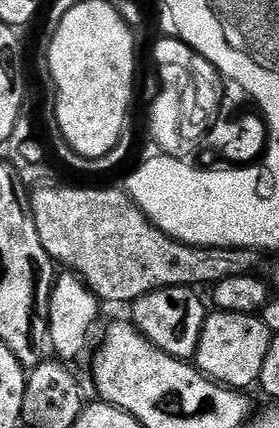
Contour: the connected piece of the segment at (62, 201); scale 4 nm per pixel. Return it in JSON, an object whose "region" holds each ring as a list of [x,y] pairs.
{"region":[[[38,186],[29,193],[30,213],[36,222],[36,234],[40,234],[40,242],[44,250],[50,255],[51,260],[57,262],[63,269],[69,270],[78,276],[89,286],[91,292],[98,297],[99,301],[110,304],[129,305],[135,300],[139,300],[144,294],[155,292],[161,288],[188,288],[199,286],[198,284],[207,284],[213,286],[219,284],[224,278],[236,278],[237,276],[251,275],[261,266],[262,260],[257,251],[252,248],[195,248],[193,244],[182,244],[179,240],[173,240],[171,236],[161,232],[144,213],[138,209],[137,204],[130,199],[125,191],[117,192],[114,188],[46,188],[47,186]]]}

